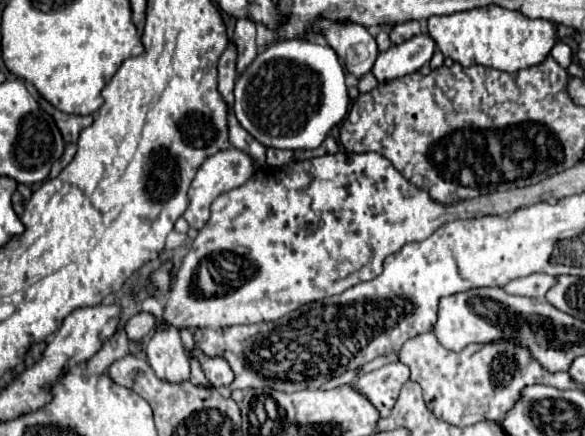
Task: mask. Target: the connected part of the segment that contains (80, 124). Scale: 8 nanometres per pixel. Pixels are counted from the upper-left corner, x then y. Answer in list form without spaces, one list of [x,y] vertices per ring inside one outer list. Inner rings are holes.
[[[39,97],[39,105],[41,105],[41,109],[47,109],[47,113],[51,113],[51,117],[55,119],[55,123],[59,125],[59,131],[63,133],[65,143],[77,143],[79,131],[85,129],[85,127],[89,127],[93,123],[91,115],[85,115],[85,117],[81,117],[81,115],[67,115],[67,113],[55,109],[43,97]]]

